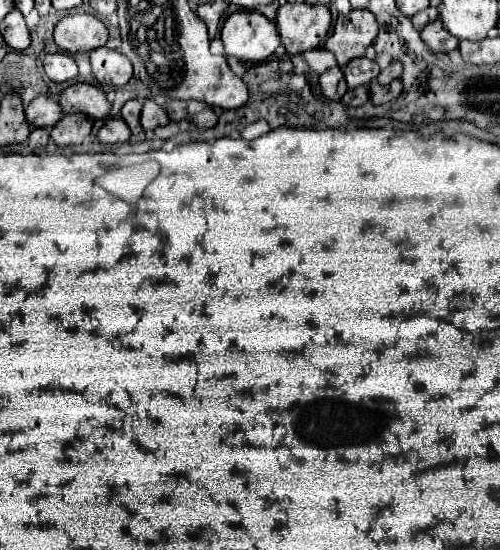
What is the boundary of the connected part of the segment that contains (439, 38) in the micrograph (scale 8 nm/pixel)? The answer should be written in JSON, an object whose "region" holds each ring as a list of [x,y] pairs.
{"region":[[[439,19],[437,21],[433,21],[433,23],[427,23],[423,29],[421,29],[421,39],[423,39],[423,43],[431,49],[431,51],[435,51],[435,53],[449,53],[449,51],[453,51],[453,49],[457,49],[457,43],[459,43],[459,39],[457,37],[451,37],[445,29],[443,29],[443,25],[439,25]]]}

